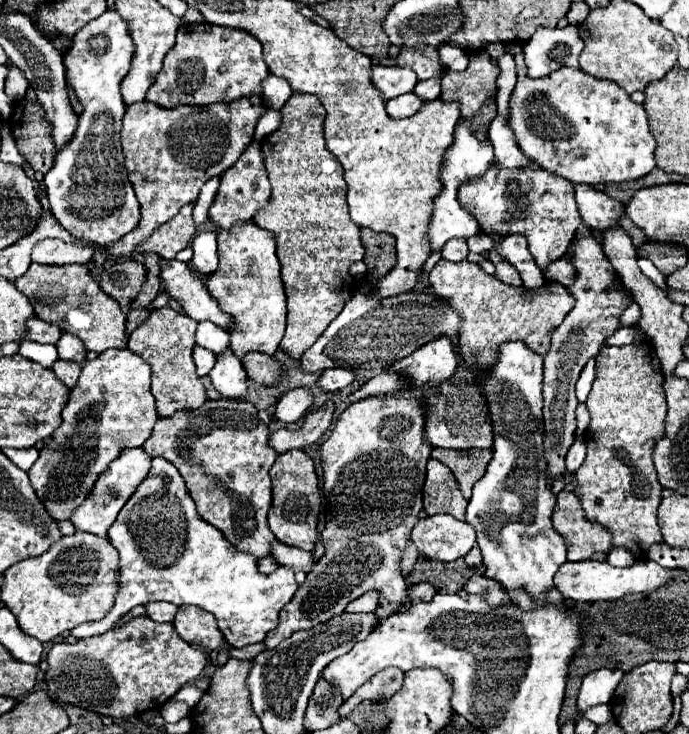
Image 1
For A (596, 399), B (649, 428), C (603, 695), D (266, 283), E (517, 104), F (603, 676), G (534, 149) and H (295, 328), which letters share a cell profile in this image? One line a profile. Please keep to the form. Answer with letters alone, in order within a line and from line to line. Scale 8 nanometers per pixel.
A B
C F
D
E G
H

